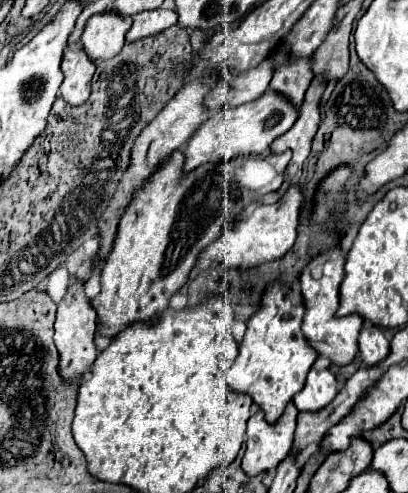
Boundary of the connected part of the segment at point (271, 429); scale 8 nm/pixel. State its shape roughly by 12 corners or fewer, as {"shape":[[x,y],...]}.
{"shape":[[289,402],[269,424],[263,410],[247,422],[245,474],[277,468],[291,450],[299,410]]}

